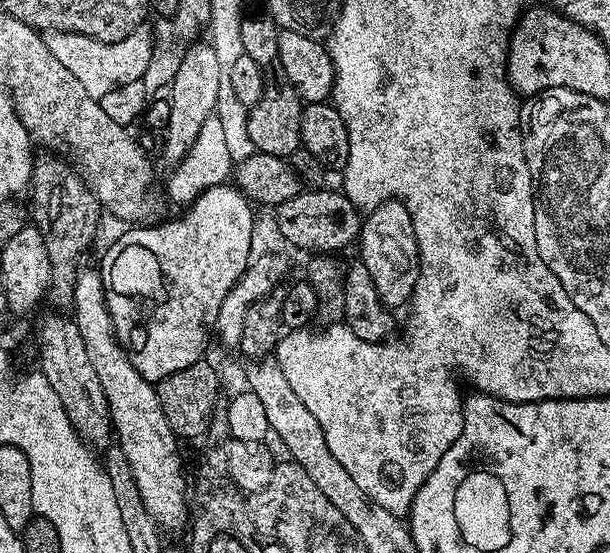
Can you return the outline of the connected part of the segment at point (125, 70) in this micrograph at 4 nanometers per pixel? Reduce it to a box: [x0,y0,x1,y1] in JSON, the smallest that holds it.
[42,31,146,99]

